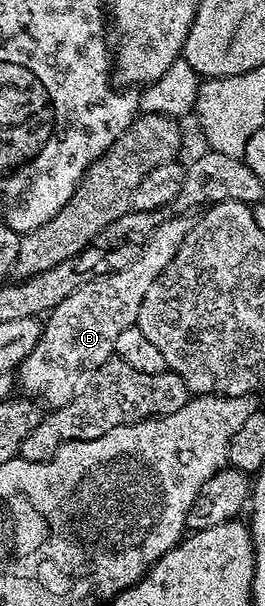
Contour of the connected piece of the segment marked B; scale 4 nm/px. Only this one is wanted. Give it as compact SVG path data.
M175 214L164 224L155 225L146 237L141 255L129 266L125 266L125 270L117 270L108 276L93 278L93 282L85 282L85 286L73 290L73 294L69 294L69 298L65 298L65 302L61 302L51 311L43 324L43 336L17 369L17 384L18 387L20 384L27 391L24 393L38 394L44 405L51 404L47 406L56 409L65 406L74 396L79 395L80 392L86 392L88 388L92 387L95 371L106 360L115 356L117 337L124 330L136 327L138 310L141 309L141 302L144 301L149 286L157 282L158 275L169 266L169 262L173 261L178 248L190 234L193 224L191 220L187 221L187 219L186 215Z

